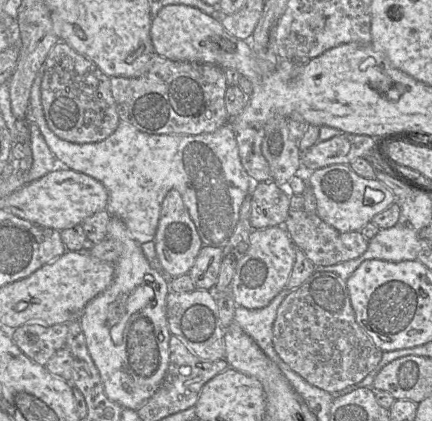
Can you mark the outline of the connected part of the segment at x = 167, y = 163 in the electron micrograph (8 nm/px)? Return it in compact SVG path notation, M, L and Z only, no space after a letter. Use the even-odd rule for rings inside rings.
M44 64L33 81L28 120L35 121L61 167L87 174L105 186L108 191L105 210L124 222L155 270L164 274L153 239L162 202L171 189L181 194L203 245L223 248L227 244L239 220L240 207L254 184L241 163L229 122L211 133L187 135L150 134L120 120L115 132L102 141L73 143L59 138L47 125L41 101L43 76Z

